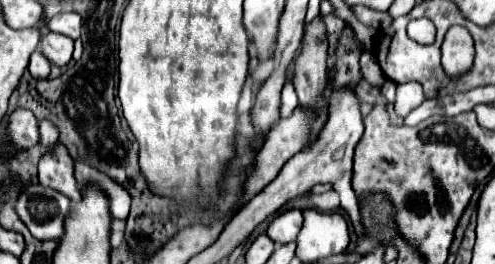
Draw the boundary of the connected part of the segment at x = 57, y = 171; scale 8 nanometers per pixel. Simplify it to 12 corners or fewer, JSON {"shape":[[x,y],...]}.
{"shape":[[63,144],[41,158],[41,186],[81,200],[75,164]]}

